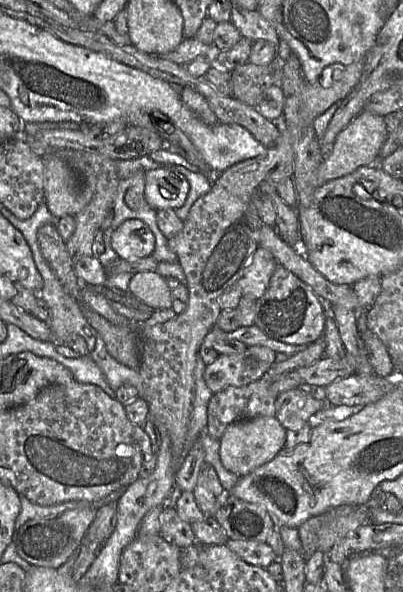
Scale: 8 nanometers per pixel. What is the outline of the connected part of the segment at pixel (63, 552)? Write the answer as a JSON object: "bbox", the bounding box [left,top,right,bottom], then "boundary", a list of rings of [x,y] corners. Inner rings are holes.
{"bbox":[17,507,99,569],"boundary":[[[99,507],[75,509],[54,518],[31,519],[19,530],[17,553],[32,566],[58,569],[68,561],[96,518]]]}

